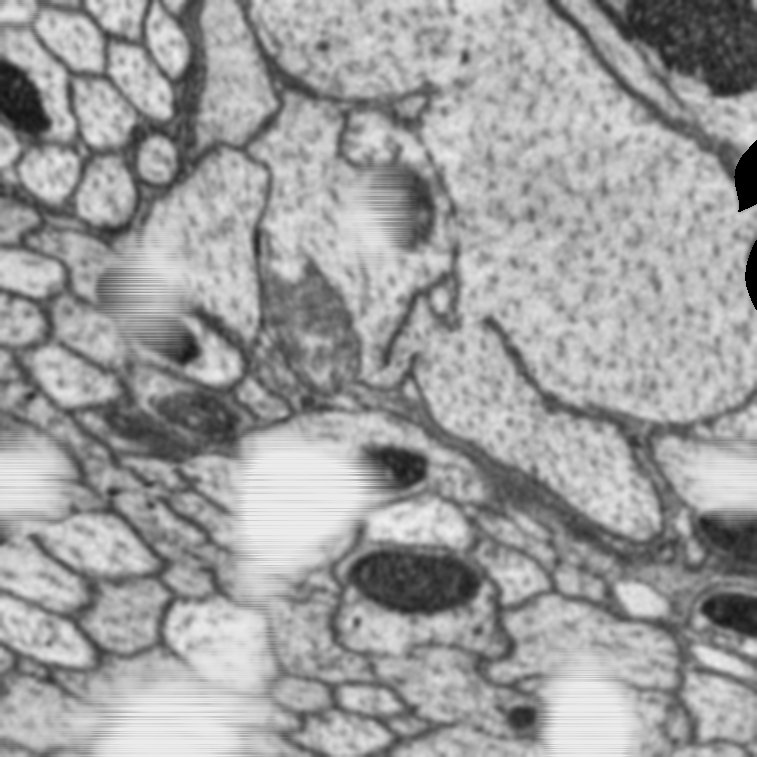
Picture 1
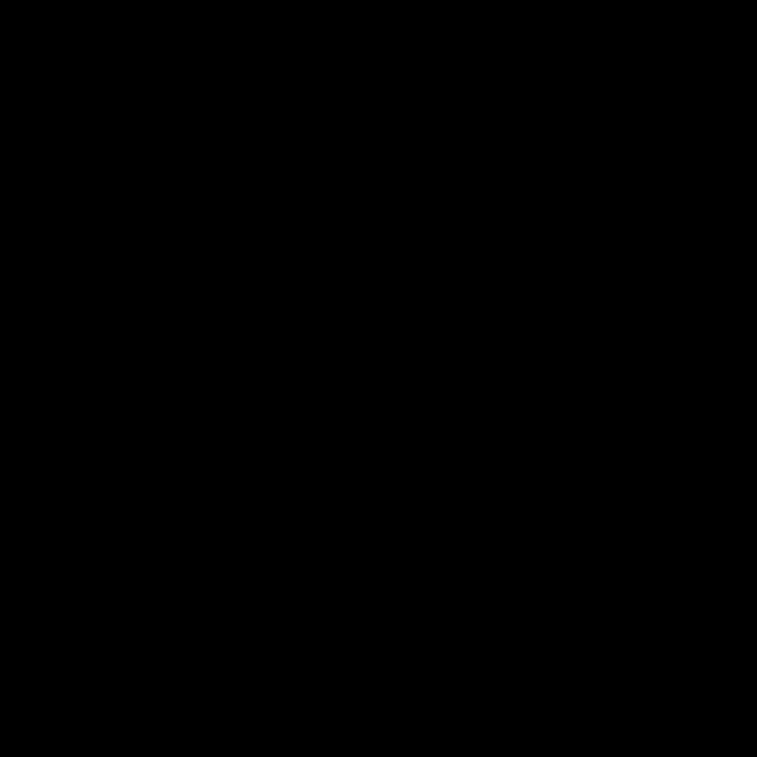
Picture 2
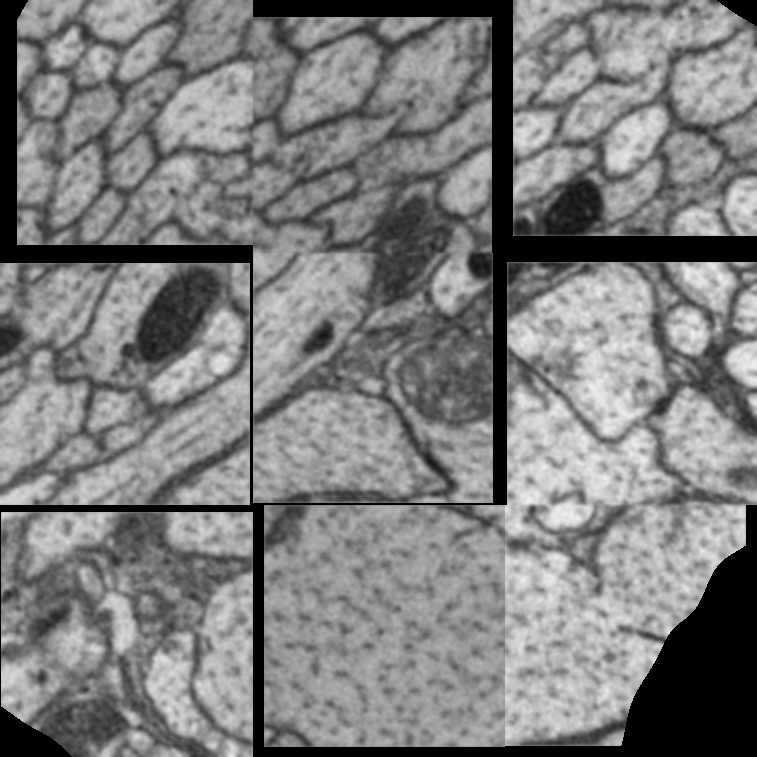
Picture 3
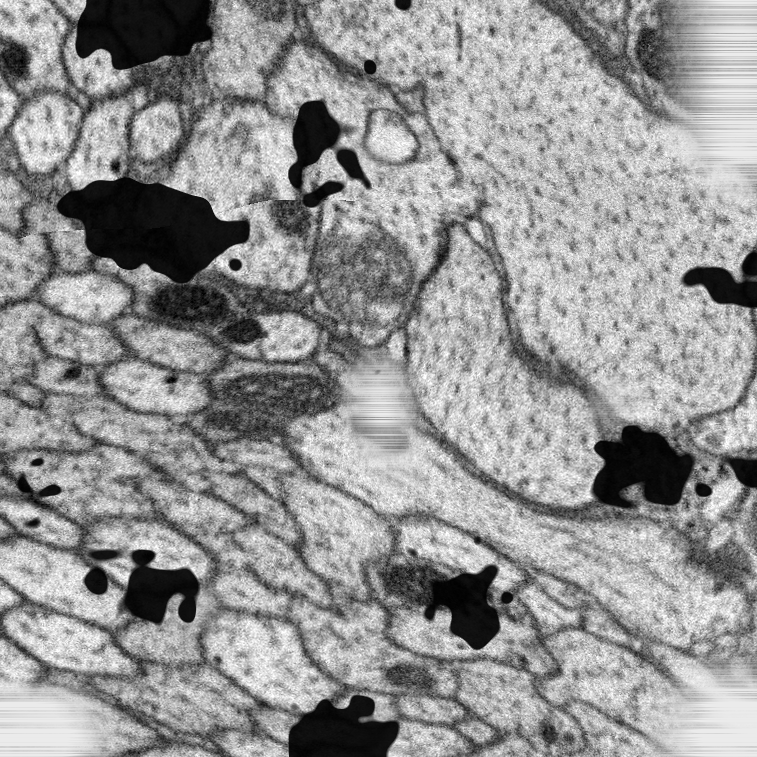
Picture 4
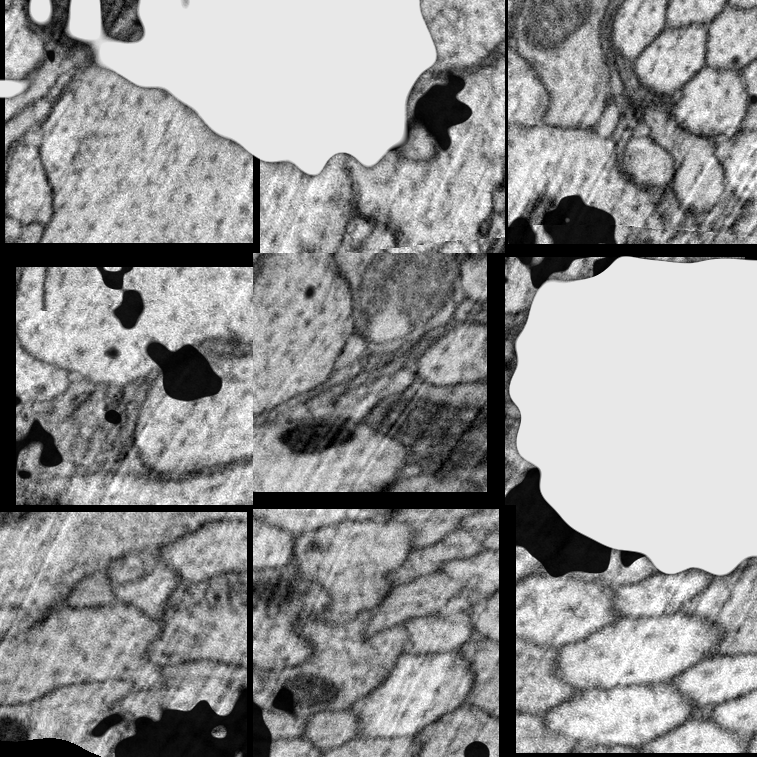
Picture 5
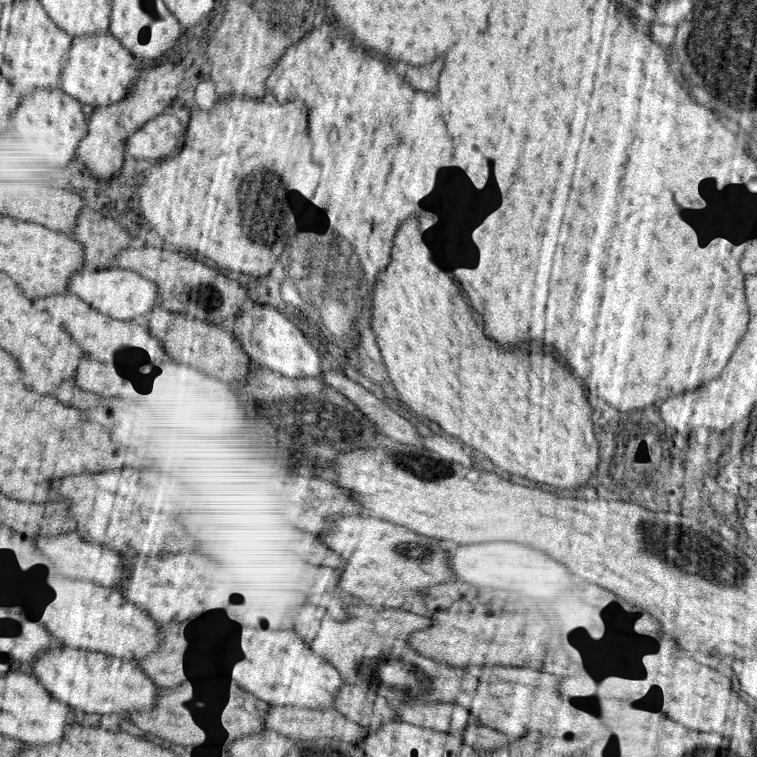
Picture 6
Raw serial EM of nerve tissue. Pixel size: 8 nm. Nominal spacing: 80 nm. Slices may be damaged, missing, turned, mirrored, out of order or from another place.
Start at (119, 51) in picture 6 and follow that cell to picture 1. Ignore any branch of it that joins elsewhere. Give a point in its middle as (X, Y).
(108, 121)

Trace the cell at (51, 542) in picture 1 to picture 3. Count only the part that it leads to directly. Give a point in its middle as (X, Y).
(336, 79)

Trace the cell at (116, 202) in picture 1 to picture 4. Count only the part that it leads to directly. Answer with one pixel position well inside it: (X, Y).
(102, 156)

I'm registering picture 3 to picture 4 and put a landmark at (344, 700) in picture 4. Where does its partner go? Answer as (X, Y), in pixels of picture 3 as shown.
(138, 160)

